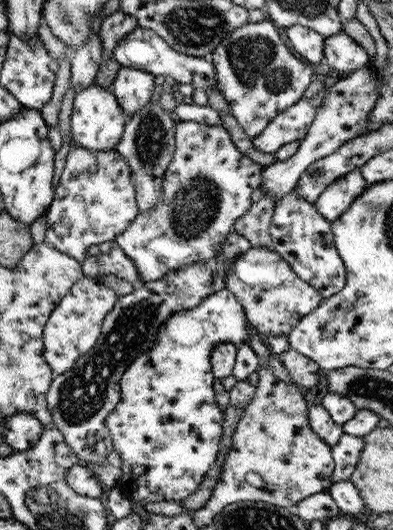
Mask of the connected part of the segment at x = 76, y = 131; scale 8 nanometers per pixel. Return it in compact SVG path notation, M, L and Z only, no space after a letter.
M94 82L75 94L70 122L71 134L74 141L80 143L82 147L92 151L116 148L116 144L122 138L127 121L128 116L124 114L124 109L120 107L112 89Z

